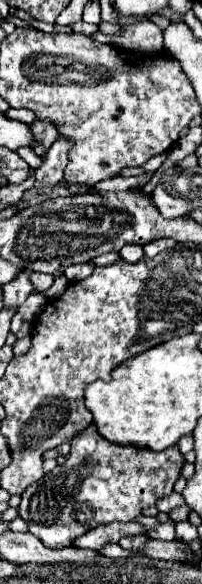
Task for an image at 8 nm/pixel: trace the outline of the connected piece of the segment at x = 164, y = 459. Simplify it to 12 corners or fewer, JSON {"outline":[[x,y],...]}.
{"outline":[[91,424],[21,494],[47,548],[135,520],[185,458],[117,446]]}

